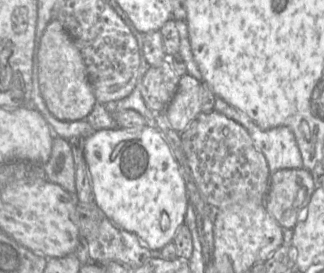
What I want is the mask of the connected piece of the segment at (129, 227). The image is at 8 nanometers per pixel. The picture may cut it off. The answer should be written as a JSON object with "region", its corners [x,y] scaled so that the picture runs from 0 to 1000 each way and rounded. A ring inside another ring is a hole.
{"region":[[[466,454],[293,480],[259,509],[296,751],[364,832],[414,853],[472,923],[534,883],[583,747],[552,604],[494,480]]]}

